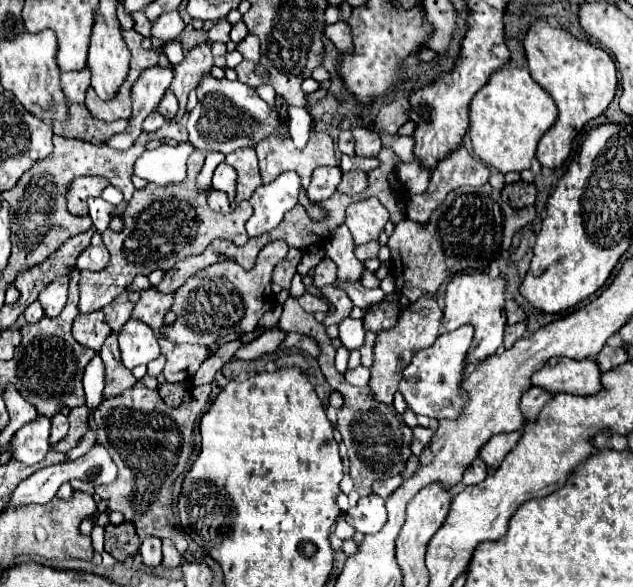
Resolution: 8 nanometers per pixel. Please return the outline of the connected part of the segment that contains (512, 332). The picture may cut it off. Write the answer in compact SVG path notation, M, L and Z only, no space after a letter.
M526 321L516 323L516 325L506 325L506 333L504 333L504 347L510 349L522 335L526 333Z

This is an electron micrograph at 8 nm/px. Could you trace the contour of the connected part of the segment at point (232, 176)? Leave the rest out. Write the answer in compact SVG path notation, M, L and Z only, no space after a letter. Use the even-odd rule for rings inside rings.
M220 163L214 171L212 187L220 189L220 191L226 191L226 193L230 193L230 197L234 197L234 185L236 185L236 171L230 165Z

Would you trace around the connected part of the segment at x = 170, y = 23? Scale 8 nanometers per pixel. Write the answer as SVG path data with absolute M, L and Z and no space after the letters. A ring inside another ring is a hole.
M170 11L170 13L160 15L152 23L152 37L160 39L160 41L172 41L172 39L180 37L182 29L184 29L184 21L180 19L178 11Z

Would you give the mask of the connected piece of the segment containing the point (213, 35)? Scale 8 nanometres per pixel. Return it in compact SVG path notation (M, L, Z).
M220 19L216 21L210 29L208 29L208 41L210 43L228 43L230 41L230 29L232 25L226 21L226 19Z

